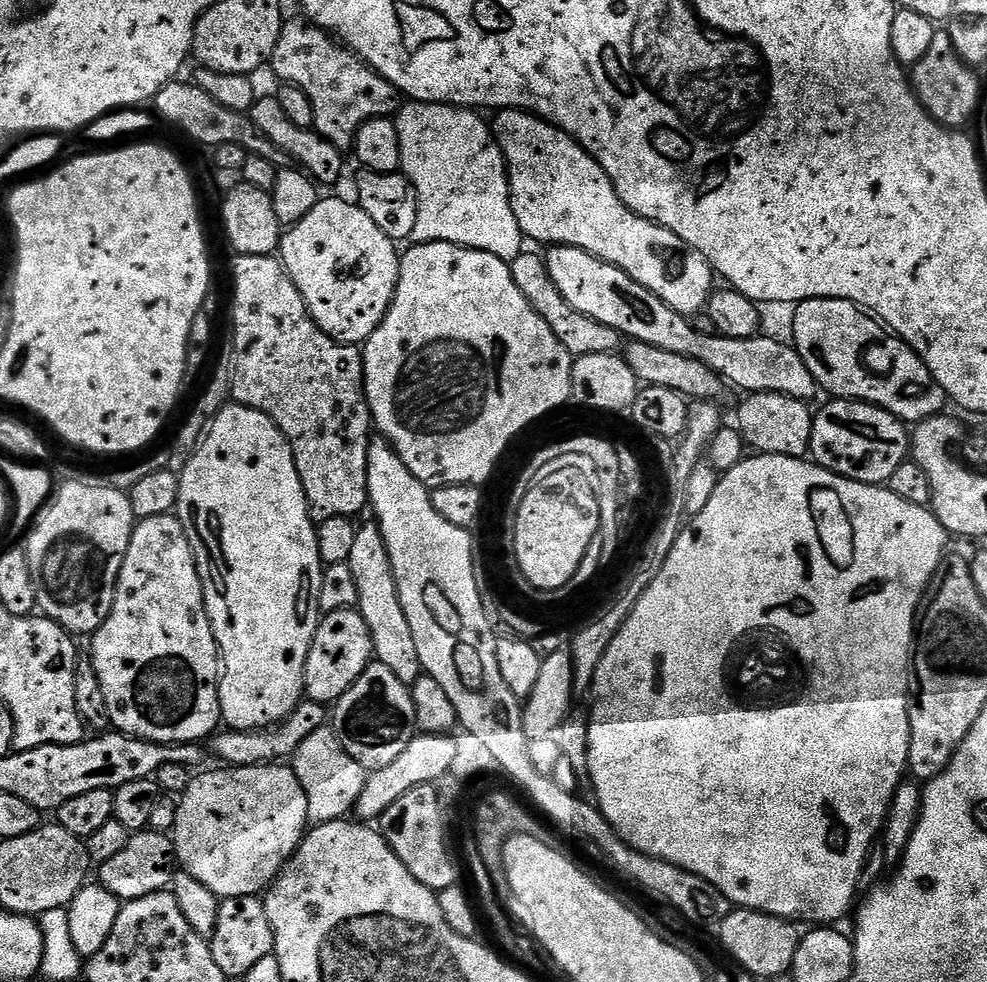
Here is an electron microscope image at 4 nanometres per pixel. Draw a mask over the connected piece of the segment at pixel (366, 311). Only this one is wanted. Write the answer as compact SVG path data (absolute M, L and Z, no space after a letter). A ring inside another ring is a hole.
M322 198L314 210L302 218L302 222L291 225L281 235L278 259L290 274L294 286L298 286L315 324L331 340L360 346L371 338L376 327L384 321L388 307L392 305L400 273L401 253L396 252L396 248L397 245L386 234L382 234L378 226L374 226L366 210L362 210L359 204Z

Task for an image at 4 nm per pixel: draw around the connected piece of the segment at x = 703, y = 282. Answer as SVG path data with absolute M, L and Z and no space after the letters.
M505 108L495 113L496 121L490 127L496 144L504 155L504 164L508 167L508 192L512 195L514 218L518 218L518 226L529 241L537 240L543 246L565 244L586 250L614 266L618 270L626 270L634 282L646 286L670 310L689 318L695 318L708 307L708 299L714 291L714 269L706 257L698 254L678 234L634 214L618 198L612 185L612 179L602 170L602 166L587 152L581 144L577 144L568 133L556 125L533 116L531 112L522 112L515 108Z

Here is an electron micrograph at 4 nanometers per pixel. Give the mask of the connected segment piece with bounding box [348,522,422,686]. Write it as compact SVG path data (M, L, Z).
M375 522L361 523L357 527L348 565L354 574L354 582L358 585L358 610L366 626L370 626L375 659L382 666L387 666L397 676L398 682L412 685L422 675L418 649L414 647L410 622L406 622L406 610L402 610L402 602L398 598L398 586L382 530Z

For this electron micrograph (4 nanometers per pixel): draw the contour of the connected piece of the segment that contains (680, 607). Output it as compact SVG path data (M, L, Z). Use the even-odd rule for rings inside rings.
M752 454L752 457L751 457L751 455L749 455L749 456L748 456L748 457L747 457L747 458L744 458L744 459L742 459L742 460L741 460L741 462L740 462L740 464L739 464L739 465L738 465L738 466L734 466L734 467L733 467L733 468L731 468L731 470L729 470L729 471L728 471L728 472L726 472L726 473L723 473L723 475L721 475L721 476L720 476L720 477L719 477L719 480L718 480L718 482L717 482L717 488L716 488L716 489L715 489L715 490L714 490L714 494L712 494L712 495L711 495L711 497L710 497L710 502L708 502L708 503L707 503L707 505L706 505L706 506L705 506L705 507L703 507L703 509L702 509L702 512L701 512L701 513L700 513L700 514L698 514L698 515L697 515L697 516L694 516L694 517L691 517L691 519L689 519L689 520L688 520L688 521L687 521L687 523L685 523L685 524L684 524L684 525L683 525L683 527L681 527L681 529L680 529L680 531L679 531L679 536L678 536L678 537L677 537L677 539L676 539L676 540L674 540L674 541L672 541L672 548L671 548L671 550L670 550L670 551L668 551L668 553L667 553L667 554L666 554L666 555L665 555L665 556L664 556L664 565L663 565L663 566L661 566L661 567L660 567L660 571L659 571L659 572L657 572L657 574L656 574L656 577L655 577L655 578L654 578L654 582L650 582L650 586L646 586L646 590L645 590L645 591L644 591L644 592L643 592L643 593L642 593L642 595L640 595L640 597L638 597L638 598L637 598L637 599L636 599L636 603L635 603L635 604L633 604L633 605L632 605L632 612L631 612L631 614L629 614L629 615L628 615L628 617L627 617L627 618L626 618L626 622L625 622L625 623L624 623L624 625L623 625L623 626L622 626L622 630L618 630L618 634L617 634L617 635L616 635L616 637L615 637L615 638L614 638L614 642L610 642L610 646L609 646L609 647L608 647L608 649L607 649L607 650L606 650L606 654L605 654L605 655L604 655L604 657L603 657L603 658L602 658L602 662L598 662L598 670L597 670L597 671L596 671L596 673L595 673L595 674L594 674L594 682L593 682L593 683L592 683L592 687L591 687L591 689L590 689L590 697L591 697L591 696L592 696L592 708L591 708L591 707L590 707L590 715L589 715L589 718L588 718L588 780L589 780L589 781L590 781L590 785L591 785L591 784L592 784L592 788L593 788L593 790L594 790L594 791L596 791L596 797L594 797L594 803L595 803L595 805L596 805L596 807L597 807L597 808L599 808L599 810L600 810L600 813L601 813L601 814L602 814L602 815L604 815L604 816L605 816L605 818L607 818L607 820L608 820L608 821L609 821L609 822L610 822L610 826L612 826L612 827L613 827L613 828L614 828L614 830L615 830L615 831L616 831L616 833L618 833L618 835L620 835L620 836L621 836L621 838L623 838L623 840L624 840L624 841L625 841L625 842L626 842L626 843L628 843L628 845L630 845L630 846L631 846L631 848L633 848L633 849L634 849L634 850L638 850L638 851L639 851L639 852L641 852L641 853L642 853L642 854L646 854L646 855L647 855L647 856L653 856L653 857L654 857L654 858L658 858L658 859L659 859L659 860L665 860L665 861L666 861L666 862L670 862L670 863L671 863L671 864L673 864L673 865L674 865L674 866L678 866L678 867L679 867L679 868L681 868L681 869L682 869L682 870L686 870L686 871L687 871L687 872L689 872L689 873L690 873L690 874L694 874L694 875L695 875L695 876L697 876L697 877L698 877L698 878L702 878L702 879L703 879L703 880L705 880L705 881L706 881L706 882L710 882L710 883L711 883L711 884L713 884L713 885L714 885L714 886L718 886L718 890L722 890L722 894L726 894L726 898L727 898L727 899L728 899L728 900L730 900L730 901L732 901L732 903L733 903L733 905L736 905L736 906L739 906L739 907L742 907L742 908L753 908L753 909L754 909L754 910L755 910L755 911L756 911L756 912L768 912L768 913L769 913L769 914L771 914L771 916L780 916L780 917L781 917L781 918L782 918L782 919L784 919L784 920L790 920L790 921L793 921L793 922L801 922L801 921L800 921L800 920L805 920L805 922L806 922L806 923L808 923L808 926L832 926L832 925L835 925L835 924L836 924L836 923L837 923L837 922L836 922L836 921L835 921L835 920L840 920L840 919L842 919L842 918L843 918L843 916L844 916L844 915L846 915L846 914L847 914L847 912L848 912L848 911L850 911L850 912L849 912L849 913L851 913L851 912L852 912L852 911L853 911L853 908L854 908L854 905L855 905L855 904L856 904L856 903L857 903L857 900L856 900L856 888L857 888L857 889L859 889L859 888L860 888L860 887L861 887L861 883L860 883L860 879L861 879L861 878L862 878L862 870L863 870L863 869L864 869L864 867L865 867L865 866L866 866L866 858L867 858L867 857L868 857L868 855L869 855L869 854L870 854L870 850L871 850L871 849L872 849L872 848L873 848L873 847L874 847L874 845L875 845L875 844L876 844L876 843L877 843L877 840L878 840L878 837L879 837L879 836L880 836L880 835L881 835L881 833L883 833L883 831L884 831L884 823L885 823L885 822L886 822L886 818L887 818L887 817L888 817L888 811L889 811L889 810L890 810L890 806L891 806L891 805L892 805L892 799L893 799L893 798L894 798L894 794L895 794L895 793L896 793L896 791L897 791L897 790L898 790L898 786L899 786L899 785L900 785L900 784L901 784L901 783L902 783L902 781L903 781L903 780L905 780L905 779L906 779L906 773L907 773L907 772L908 772L908 755L909 755L909 754L910 754L910 718L909 718L909 717L908 717L908 714L909 714L909 711L910 711L910 699L909 699L909 700L908 700L908 680L909 680L909 684L910 684L910 669L911 669L911 668L912 668L912 667L913 667L913 664L914 664L914 633L915 633L915 632L916 632L916 631L917 631L917 628L918 628L918 613L919 613L919 612L920 612L920 611L921 611L921 608L922 608L922 601L923 601L923 600L924 600L924 599L925 599L925 596L926 596L926 593L927 593L927 592L928 592L928 591L929 591L929 588L930 588L930 585L931 585L931 584L932 584L932 583L933 583L933 580L934 580L934 577L935 577L935 576L936 576L936 575L937 575L937 572L938 572L938 569L939 569L939 568L940 568L940 567L941 567L941 564L942 564L942 561L943 561L943 560L944 560L944 559L945 559L945 556L944 556L944 543L946 543L946 542L947 542L947 540L950 540L950 536L949 536L949 533L947 533L947 532L945 532L945 530L944 530L944 527L942 527L942 525L941 525L941 524L940 524L940 523L939 523L939 522L938 522L938 518L937 518L937 517L936 517L936 514L935 514L935 512L933 512L933 511L931 511L931 510L929 510L929 509L928 509L928 508L913 508L913 506L912 506L912 504L911 504L911 503L910 503L910 502L902 502L902 501L901 501L901 500L897 500L897 499L896 499L896 496L895 496L895 495L894 495L894 494L893 494L893 493L892 493L892 491L890 491L890 489L889 489L889 488L887 488L887 486L881 486L881 485L878 485L878 484L863 484L863 483L862 483L862 482L854 482L854 481L853 481L853 480L848 480L848 479L847 479L847 478L845 478L845 476L839 476L839 475L838 475L838 474L834 474L834 473L833 473L833 472L831 472L831 471L830 471L830 470L826 470L826 469L825 469L825 468L822 468L822 467L820 467L820 465L819 465L819 464L817 464L817 463L815 463L815 462L809 462L809 461L808 461L808 460L807 460L807 459L804 459L804 458L797 458L797 457L794 457L794 456L765 456L765 455L763 455L763 454ZM816 677L817 677L817 678L818 678L818 679L819 679L819 680L820 680L820 681L822 681L822 682L824 682L824 685L822 685L822 686L821 686L821 688L820 688L820 692L819 692L819 694L818 694L818 698L817 698L817 700L816 700ZM815 700L816 700L816 708L812 708L812 709L810 709L810 710L809 710L809 711L808 711L808 712L807 712L807 713L806 713L806 714L805 714L805 715L804 715L804 716L786 716L786 717L784 717L784 718L766 718L766 716L784 716L784 715L786 715L786 714L787 714L787 712L796 712L796 711L798 711L798 710L799 710L799 708L804 708L804 707L806 707L806 706L807 706L807 704L812 704L812 703L814 703L814 702L815 702Z

